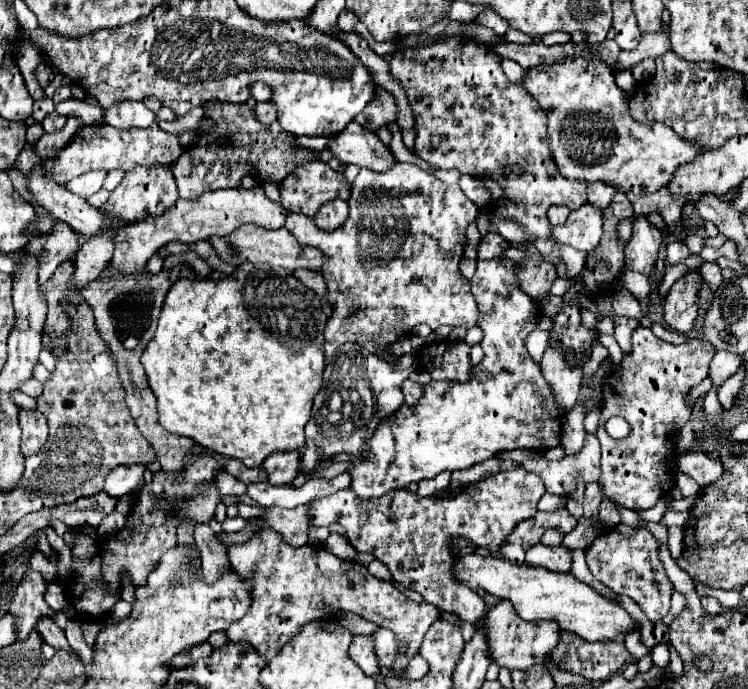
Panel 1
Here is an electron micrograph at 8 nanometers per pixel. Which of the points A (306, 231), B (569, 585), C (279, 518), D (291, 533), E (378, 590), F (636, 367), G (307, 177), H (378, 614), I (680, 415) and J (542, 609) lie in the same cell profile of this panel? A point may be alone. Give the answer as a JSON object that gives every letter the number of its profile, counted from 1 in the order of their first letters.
{"A":1,"B":2,"C":3,"D":3,"E":4,"F":5,"G":6,"H":4,"I":5,"J":2}

